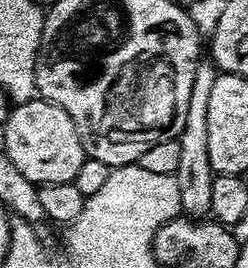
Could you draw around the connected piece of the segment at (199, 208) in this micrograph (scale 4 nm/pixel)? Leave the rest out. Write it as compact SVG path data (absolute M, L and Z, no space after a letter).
M201 61L194 73L194 89L190 89L190 105L186 109L186 125L180 134L178 149L178 169L176 180L180 186L180 210L189 219L203 220L210 212L210 185L213 170L210 165L210 145L206 145L206 113L210 101L210 89L214 89L214 81L218 72L216 64Z

